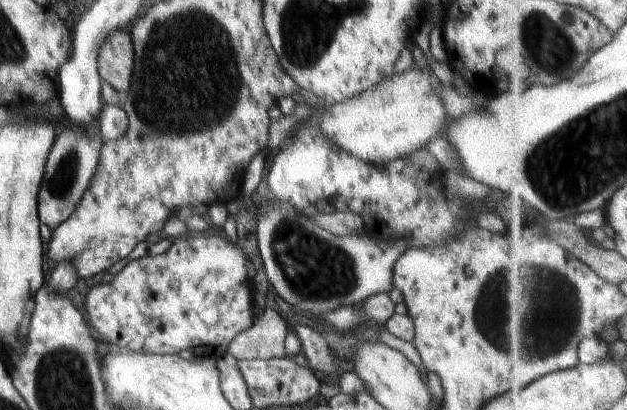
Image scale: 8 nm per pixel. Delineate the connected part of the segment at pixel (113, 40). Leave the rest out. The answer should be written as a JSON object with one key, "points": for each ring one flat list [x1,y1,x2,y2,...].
{"points":[[128,29,112,31,98,49,100,78,119,94,128,92,135,67,134,57,134,43]]}

